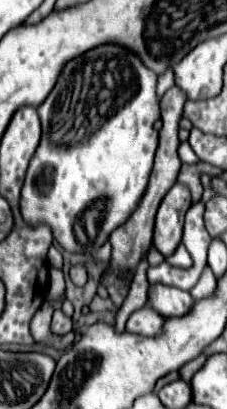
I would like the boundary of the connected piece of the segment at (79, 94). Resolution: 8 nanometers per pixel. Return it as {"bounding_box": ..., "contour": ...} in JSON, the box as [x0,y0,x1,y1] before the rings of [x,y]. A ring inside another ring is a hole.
{"bounding_box":[21,43,161,253],"contour":[[[105,43],[87,51],[85,57],[75,57],[67,61],[53,91],[37,107],[43,125],[43,137],[37,153],[29,163],[27,179],[21,189],[21,213],[25,221],[31,225],[47,223],[53,229],[53,237],[57,239],[57,243],[71,253],[97,251],[109,239],[113,229],[125,223],[125,219],[135,211],[139,199],[145,193],[157,149],[157,131],[153,123],[161,117],[159,103],[157,73],[149,71],[141,63],[139,55],[127,47],[121,47],[117,43]],[[81,123],[87,123],[87,131],[81,141],[65,143],[57,139],[55,133],[63,125],[77,127]],[[79,229],[89,241],[85,247],[79,243]]]}

